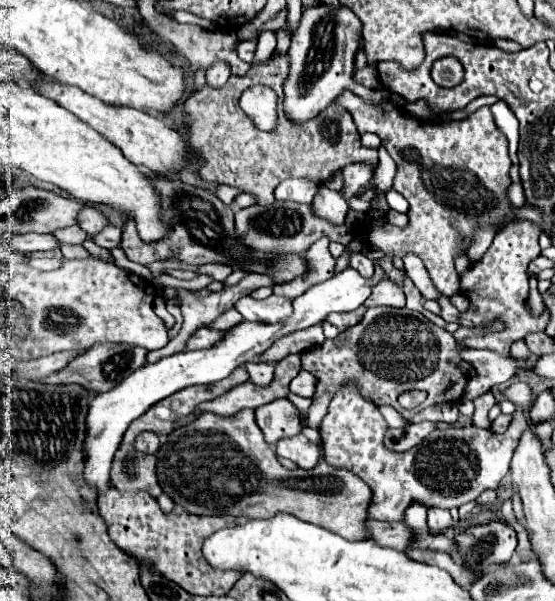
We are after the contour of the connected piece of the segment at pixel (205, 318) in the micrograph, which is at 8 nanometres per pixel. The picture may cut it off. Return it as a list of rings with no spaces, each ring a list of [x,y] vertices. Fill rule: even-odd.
[[[250,273],[250,275],[246,275],[238,285],[224,287],[222,291],[218,291],[218,293],[210,293],[210,295],[206,295],[206,297],[192,295],[192,291],[186,291],[186,289],[176,289],[176,297],[178,297],[178,299],[180,299],[180,303],[182,303],[182,328],[179,334],[173,340],[171,339],[164,349],[150,351],[150,353],[148,353],[148,363],[156,363],[156,361],[158,361],[158,359],[162,359],[162,357],[168,357],[178,353],[178,351],[183,351],[186,341],[191,337],[192,333],[196,331],[196,329],[204,326],[204,323],[214,321],[214,319],[216,319],[218,315],[222,315],[224,311],[232,309],[232,307],[234,307],[234,303],[236,303],[240,297],[246,297],[246,295],[250,295],[254,289],[264,287],[264,285],[272,285],[272,279],[270,279],[270,277],[266,277],[266,275],[254,275],[254,273]]]

